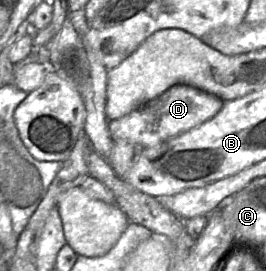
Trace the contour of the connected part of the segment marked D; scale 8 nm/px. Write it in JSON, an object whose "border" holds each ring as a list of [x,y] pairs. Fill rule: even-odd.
{"border":[[[177,84],[131,113],[109,121],[108,129],[113,142],[125,140],[138,147],[151,147],[213,118],[223,108],[224,103],[215,95],[189,85]]]}

